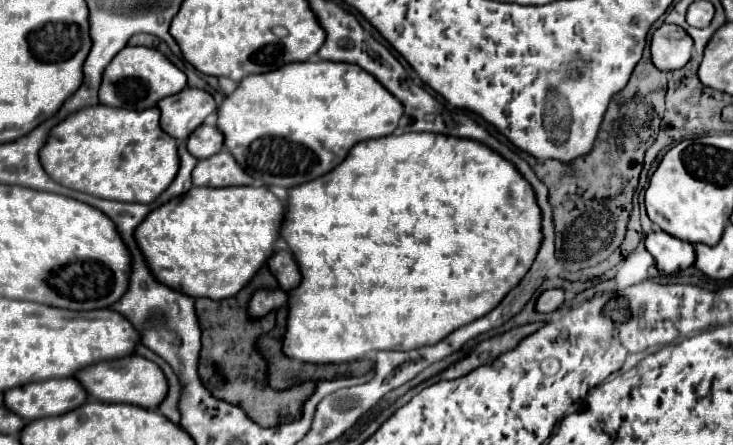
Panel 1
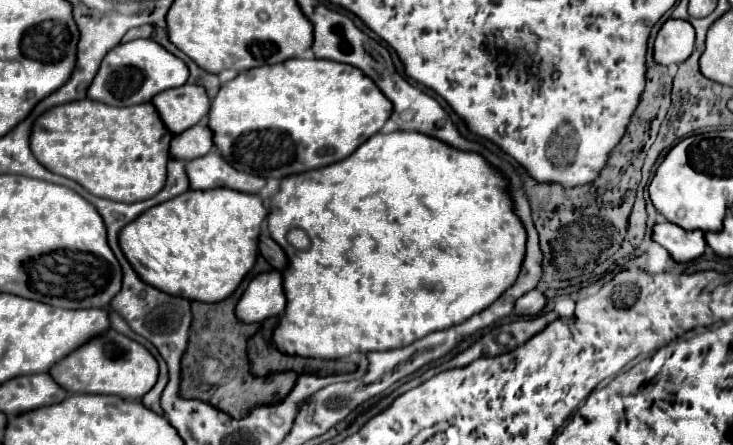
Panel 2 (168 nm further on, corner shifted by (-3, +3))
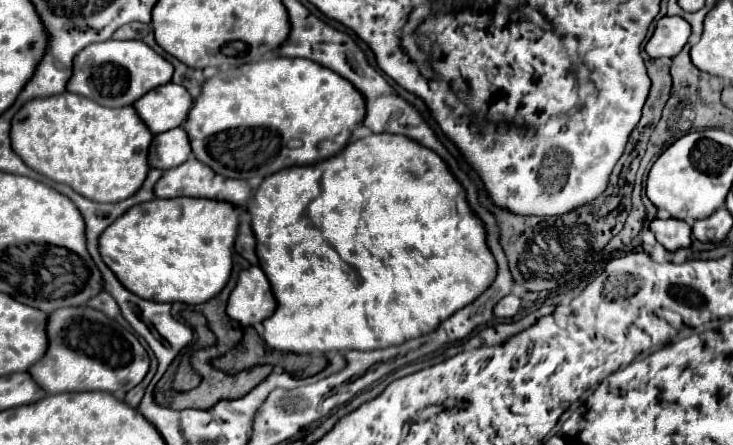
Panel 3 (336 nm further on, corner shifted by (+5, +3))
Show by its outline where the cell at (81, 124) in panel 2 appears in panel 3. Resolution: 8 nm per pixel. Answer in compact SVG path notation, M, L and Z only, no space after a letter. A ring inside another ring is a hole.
M64 92L52 98L36 98L18 110L12 118L12 148L36 172L72 186L78 194L94 202L120 202L136 194L148 176L148 150L154 134L144 126L142 118L132 106L106 108L84 96Z

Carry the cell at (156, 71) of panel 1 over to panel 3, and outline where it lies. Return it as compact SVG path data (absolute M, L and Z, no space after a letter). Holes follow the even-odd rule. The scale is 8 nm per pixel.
M106 40L98 44L90 44L74 58L74 76L68 82L68 90L72 94L86 96L102 106L118 108L134 104L148 90L168 84L172 80L174 66L156 54L148 44L140 40Z

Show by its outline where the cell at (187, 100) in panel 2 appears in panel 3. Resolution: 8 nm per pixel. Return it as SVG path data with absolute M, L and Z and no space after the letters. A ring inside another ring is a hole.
M168 82L144 94L144 98L134 104L134 108L154 134L162 134L182 126L188 118L188 110L192 108L192 104L194 98L184 86Z

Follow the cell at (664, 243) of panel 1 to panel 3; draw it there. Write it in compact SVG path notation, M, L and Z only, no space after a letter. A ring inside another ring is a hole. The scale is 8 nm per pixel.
M668 218L668 220L652 220L650 230L654 232L656 240L668 250L676 252L680 248L690 248L692 246L692 228L686 222Z

